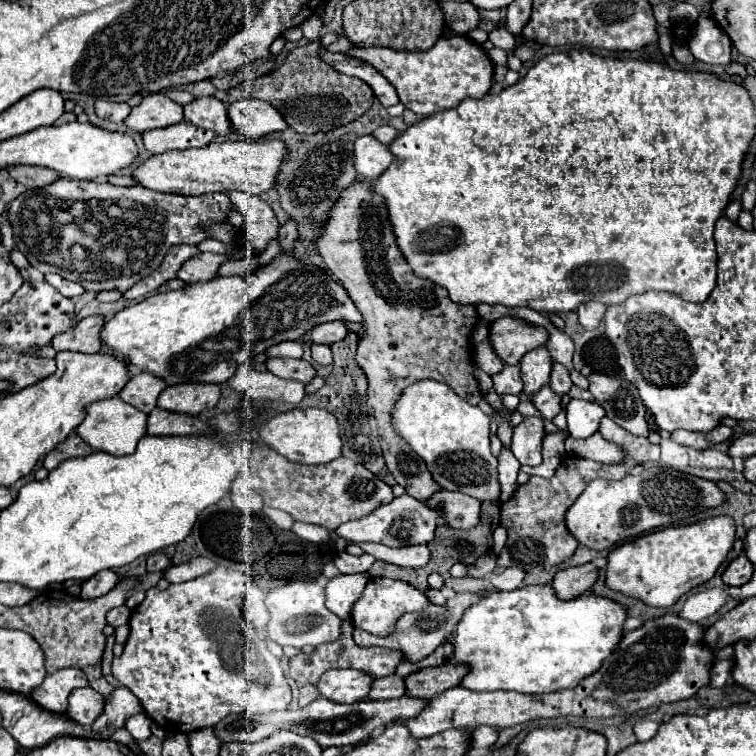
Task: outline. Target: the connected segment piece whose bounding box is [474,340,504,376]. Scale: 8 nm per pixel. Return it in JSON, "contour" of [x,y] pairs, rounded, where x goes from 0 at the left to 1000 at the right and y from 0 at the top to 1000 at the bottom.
{"contour":[[[640,450],[638,455],[632,455],[632,458],[627,460],[627,479],[630,479],[646,497],[653,497],[653,495],[659,495],[659,492],[667,487],[667,481],[659,476],[659,471],[653,468],[653,463],[648,460],[646,450]]]}

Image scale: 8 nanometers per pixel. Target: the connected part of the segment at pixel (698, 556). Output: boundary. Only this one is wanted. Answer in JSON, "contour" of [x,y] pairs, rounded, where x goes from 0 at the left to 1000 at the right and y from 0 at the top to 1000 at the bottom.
{"contour":[[[947,683],[905,698],[878,698],[836,717],[815,722],[804,733],[802,775],[833,791],[849,794],[854,802],[884,804],[913,778],[931,772],[944,762],[971,717],[971,688]]]}

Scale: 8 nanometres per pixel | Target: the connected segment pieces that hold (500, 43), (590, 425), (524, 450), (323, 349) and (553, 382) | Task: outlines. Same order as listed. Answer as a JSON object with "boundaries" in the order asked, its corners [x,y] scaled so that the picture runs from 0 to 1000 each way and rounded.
{"boundaries":[[[[659,34],[656,40],[648,42],[648,56],[653,56],[653,61],[677,69],[683,61],[683,48],[677,42],[672,42],[667,34]]],[[[757,526],[749,537],[749,556],[751,556],[751,571],[759,579],[778,579],[786,571],[791,571],[794,556],[799,553],[802,542],[791,537],[791,532],[765,529]]],[[[696,550],[690,561],[680,566],[677,574],[677,601],[685,606],[690,614],[712,616],[717,611],[717,582],[720,582],[720,556]]],[[[413,455],[413,476],[421,479],[421,481],[439,481],[439,466],[434,458],[426,458],[426,455]]],[[[733,479],[733,487],[730,487],[730,495],[728,495],[728,513],[735,519],[735,521],[749,521],[754,513],[757,513],[757,503],[751,497],[751,489]]]]}

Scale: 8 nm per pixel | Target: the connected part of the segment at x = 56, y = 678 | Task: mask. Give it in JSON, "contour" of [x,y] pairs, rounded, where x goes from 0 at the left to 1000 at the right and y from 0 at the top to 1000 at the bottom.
{"contour":[[[82,884],[71,892],[63,892],[61,899],[45,910],[40,921],[50,934],[85,944],[90,937],[90,918],[106,907],[116,907],[114,892],[103,884]]]}

